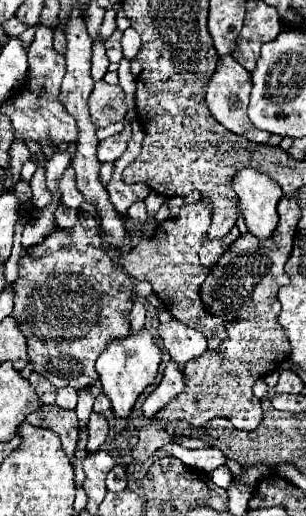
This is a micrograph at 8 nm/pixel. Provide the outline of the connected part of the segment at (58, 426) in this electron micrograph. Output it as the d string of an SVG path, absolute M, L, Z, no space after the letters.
M55 404L39 406L37 412L27 416L27 422L33 426L49 428L59 434L63 450L67 456L73 456L75 446L77 446L77 436L79 436L79 424L77 424L77 414L75 410L61 410Z

